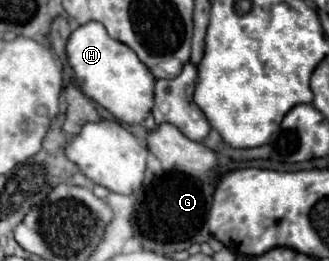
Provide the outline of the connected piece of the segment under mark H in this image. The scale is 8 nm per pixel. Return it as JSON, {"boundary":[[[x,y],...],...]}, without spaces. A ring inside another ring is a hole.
{"boundary":[[[101,23],[77,27],[67,43],[69,63],[79,79],[81,91],[105,107],[115,119],[127,125],[139,125],[147,119],[155,105],[155,77],[127,45],[111,39]]]}

